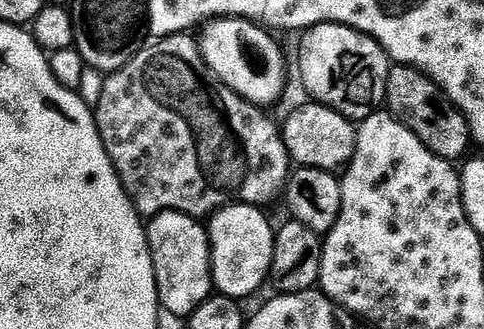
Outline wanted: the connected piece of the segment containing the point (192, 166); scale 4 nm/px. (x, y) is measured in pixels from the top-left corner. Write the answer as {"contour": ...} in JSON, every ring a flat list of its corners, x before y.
{"contour":[[191,34,172,35,168,39,161,39,158,43,160,55,153,59,148,59,144,67,140,67,132,75,129,83,120,83,117,87,109,86,101,93,101,99,94,106,96,124,100,130,100,136,104,142,104,147,108,151,108,156,112,159,114,169,120,178,120,184,124,186,124,191,132,198,132,204,141,216,151,217,161,215,164,211,177,211,183,215,193,217,212,217,221,208,226,208,232,204,248,204,250,206,267,208,267,203,272,203,276,198,285,194,290,178,290,168,293,166,292,158,288,155,288,146,284,144,284,136,278,123,272,119,267,119,265,112,256,107,253,103,247,103,238,93,234,93,222,82,212,71,207,58,202,50,201,44,192,40]]}

